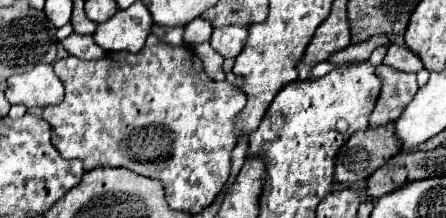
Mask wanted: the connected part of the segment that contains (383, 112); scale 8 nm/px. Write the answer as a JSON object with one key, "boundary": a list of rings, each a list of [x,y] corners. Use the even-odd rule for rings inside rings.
{"boundary":[[[380,65],[376,67],[376,75],[382,79],[382,89],[370,115],[370,129],[394,123],[418,91],[416,73],[404,73],[388,65]]]}

